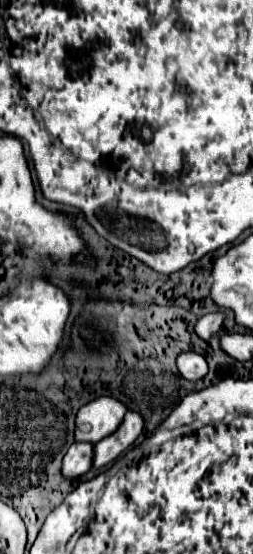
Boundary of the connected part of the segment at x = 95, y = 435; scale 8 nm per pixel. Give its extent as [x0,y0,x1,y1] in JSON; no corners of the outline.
[76,397,126,443]

